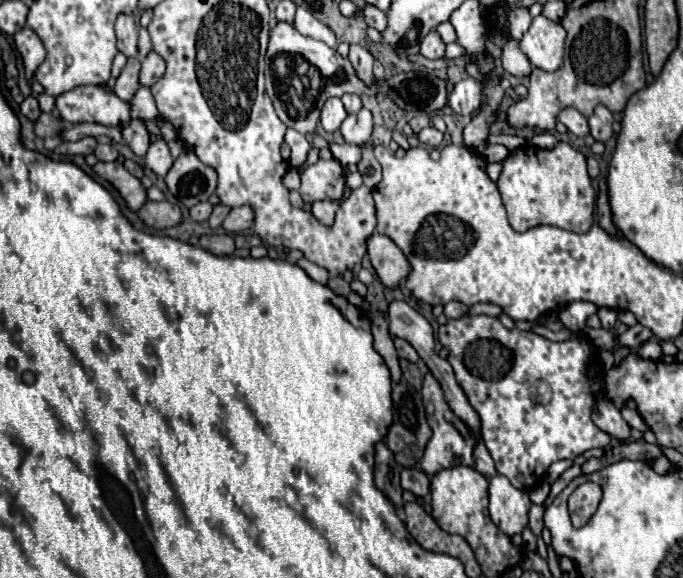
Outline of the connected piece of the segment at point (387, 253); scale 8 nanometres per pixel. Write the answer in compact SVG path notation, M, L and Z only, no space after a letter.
M372 234L368 238L368 256L382 284L392 290L398 288L400 282L406 280L408 272L412 270L404 252L400 252L400 248L388 236L382 234Z

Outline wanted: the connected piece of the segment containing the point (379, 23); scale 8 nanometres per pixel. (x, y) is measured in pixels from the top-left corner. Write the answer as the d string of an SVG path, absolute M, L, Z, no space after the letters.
M366 4L366 8L364 8L364 12L362 12L362 14L364 14L364 18L366 18L368 26L376 28L378 32L384 32L384 28L386 28L388 20L386 20L386 14L384 14L382 10L378 10L378 8L374 8L374 6Z

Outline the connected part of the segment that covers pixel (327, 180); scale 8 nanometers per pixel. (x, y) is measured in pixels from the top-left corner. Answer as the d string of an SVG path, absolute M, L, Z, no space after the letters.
M334 158L319 159L314 166L302 172L300 196L304 202L314 200L340 200L346 186L346 176L342 166Z

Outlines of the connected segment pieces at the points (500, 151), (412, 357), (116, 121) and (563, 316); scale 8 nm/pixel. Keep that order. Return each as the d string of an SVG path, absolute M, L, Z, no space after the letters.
M490 144L490 146L486 146L484 156L488 162L502 162L508 156L508 150L502 144Z
M394 338L394 344L396 344L396 350L398 350L398 354L400 356L404 356L406 360L410 360L410 362L418 362L420 360L420 356L418 356L418 352L406 342L406 340L400 340L400 338Z
M80 86L64 92L56 98L56 108L62 120L70 124L94 122L124 128L132 120L130 102L120 100L114 92L106 92L104 86Z
M572 302L568 304L560 314L558 314L558 320L562 322L564 328L568 328L570 332L578 332L584 328L586 324L586 318L590 314L594 314L598 308L592 304L592 302Z

